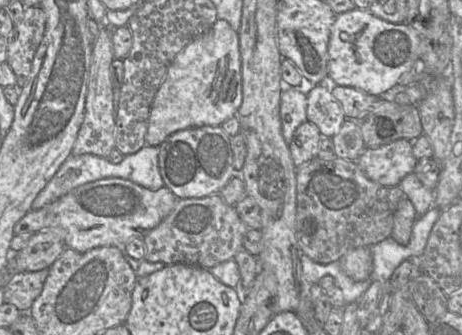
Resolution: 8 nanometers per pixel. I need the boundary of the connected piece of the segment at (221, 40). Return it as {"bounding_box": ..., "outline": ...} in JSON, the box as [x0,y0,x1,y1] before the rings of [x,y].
{"bounding_box":[145,19,242,146],"outline":[[[217,19],[211,28],[187,44],[172,60],[150,108],[145,144],[160,146],[176,131],[201,126],[220,126],[236,113],[242,103],[242,77],[239,35],[230,24]]]}

